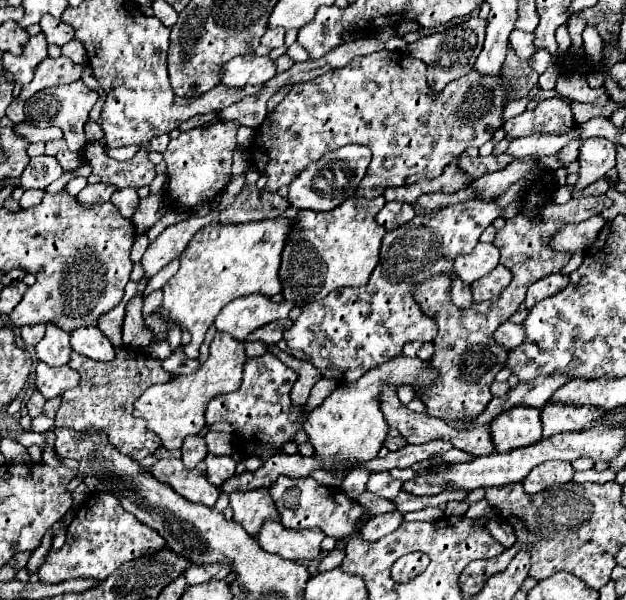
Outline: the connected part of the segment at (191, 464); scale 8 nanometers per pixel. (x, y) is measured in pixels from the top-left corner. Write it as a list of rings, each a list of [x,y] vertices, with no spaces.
[[[191,436],[191,438],[185,438],[181,452],[183,452],[183,464],[187,468],[195,468],[207,456],[207,444],[203,436]]]

